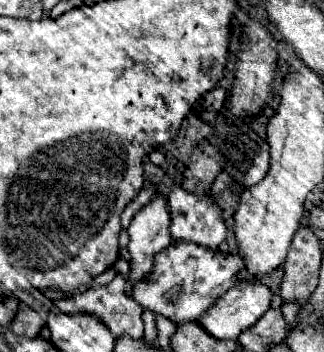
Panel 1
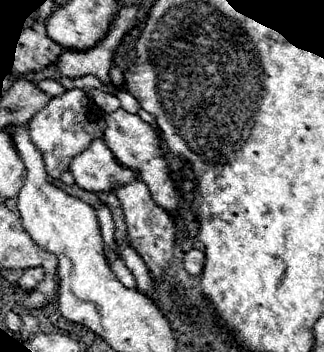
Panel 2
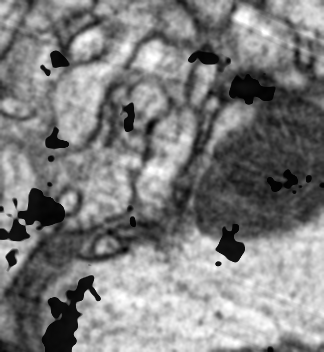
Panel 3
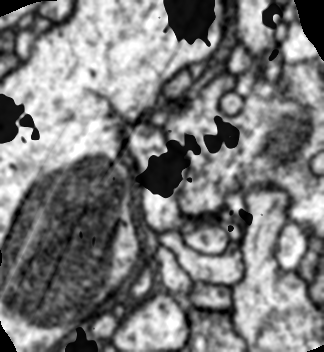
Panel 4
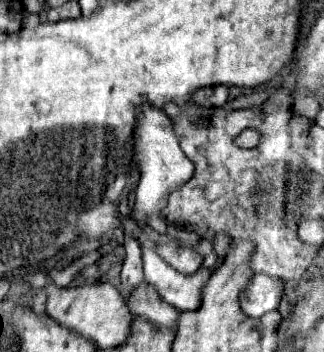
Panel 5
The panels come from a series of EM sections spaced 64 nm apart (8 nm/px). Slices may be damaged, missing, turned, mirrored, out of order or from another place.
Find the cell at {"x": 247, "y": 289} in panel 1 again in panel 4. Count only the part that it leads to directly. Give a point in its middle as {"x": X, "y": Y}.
{"x": 292, "y": 245}

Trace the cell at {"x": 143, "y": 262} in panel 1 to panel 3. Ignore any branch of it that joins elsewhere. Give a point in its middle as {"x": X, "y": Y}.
{"x": 171, "y": 141}

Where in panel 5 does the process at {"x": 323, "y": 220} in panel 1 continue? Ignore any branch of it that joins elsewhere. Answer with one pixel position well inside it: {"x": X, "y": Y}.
{"x": 317, "y": 232}

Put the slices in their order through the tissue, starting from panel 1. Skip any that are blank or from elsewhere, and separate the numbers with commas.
1, 2, 3, 4, 5

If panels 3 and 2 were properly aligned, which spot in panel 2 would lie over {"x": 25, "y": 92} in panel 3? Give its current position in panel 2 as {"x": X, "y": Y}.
{"x": 20, "y": 257}

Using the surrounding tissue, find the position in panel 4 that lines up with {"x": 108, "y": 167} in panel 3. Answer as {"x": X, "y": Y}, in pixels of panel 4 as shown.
{"x": 211, "y": 158}

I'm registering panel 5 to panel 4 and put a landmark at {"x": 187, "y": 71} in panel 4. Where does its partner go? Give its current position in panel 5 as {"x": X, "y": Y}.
{"x": 225, "y": 89}

